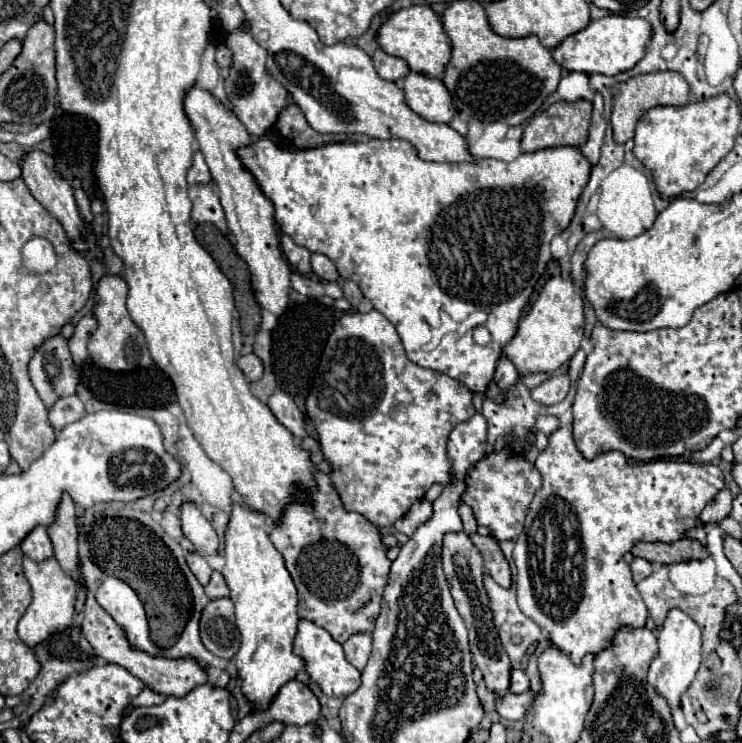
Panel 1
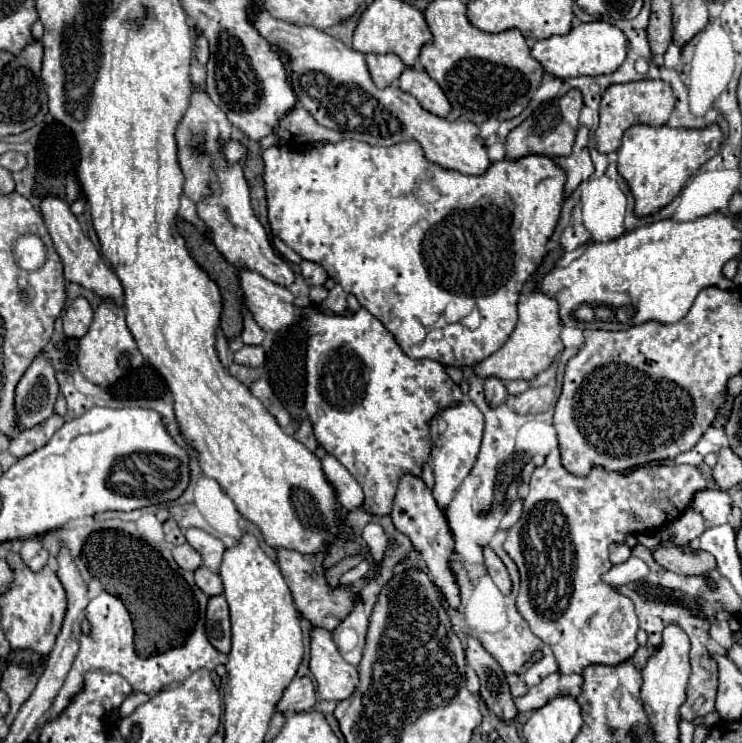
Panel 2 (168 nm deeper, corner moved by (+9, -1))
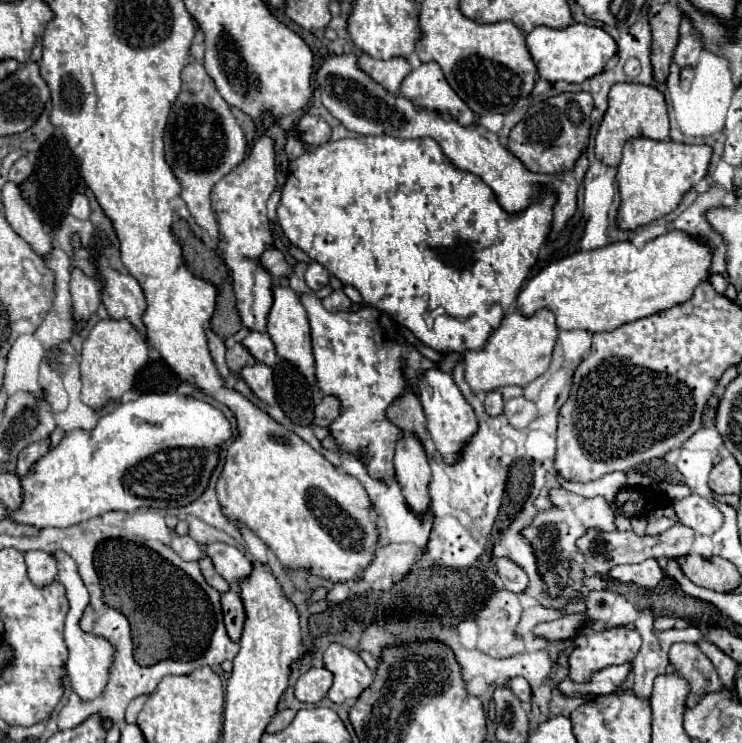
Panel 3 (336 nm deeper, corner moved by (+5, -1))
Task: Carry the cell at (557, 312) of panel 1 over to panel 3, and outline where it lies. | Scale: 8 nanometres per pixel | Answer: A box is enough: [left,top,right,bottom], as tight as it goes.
[464,309,558,393]

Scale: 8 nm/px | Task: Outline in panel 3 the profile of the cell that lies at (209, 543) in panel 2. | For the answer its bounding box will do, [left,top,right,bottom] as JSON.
[206,543,252,585]

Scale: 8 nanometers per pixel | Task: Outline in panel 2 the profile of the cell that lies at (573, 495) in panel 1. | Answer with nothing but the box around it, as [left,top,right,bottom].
[504,449,706,675]

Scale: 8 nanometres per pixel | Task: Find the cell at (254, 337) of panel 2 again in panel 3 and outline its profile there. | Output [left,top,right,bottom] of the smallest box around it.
[212,137,274,333]

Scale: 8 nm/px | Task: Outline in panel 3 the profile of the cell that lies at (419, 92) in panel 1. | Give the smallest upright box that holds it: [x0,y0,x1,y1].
[400,63,476,125]

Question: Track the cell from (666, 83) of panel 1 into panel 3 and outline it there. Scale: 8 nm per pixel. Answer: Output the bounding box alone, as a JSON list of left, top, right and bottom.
[596,83,668,167]

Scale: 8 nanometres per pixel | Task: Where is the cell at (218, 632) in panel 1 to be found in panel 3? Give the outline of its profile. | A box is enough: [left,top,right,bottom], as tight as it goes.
[222,587,244,643]

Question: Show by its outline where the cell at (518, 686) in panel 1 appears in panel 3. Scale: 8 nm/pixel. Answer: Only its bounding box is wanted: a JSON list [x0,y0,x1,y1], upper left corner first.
[510,677,530,703]

